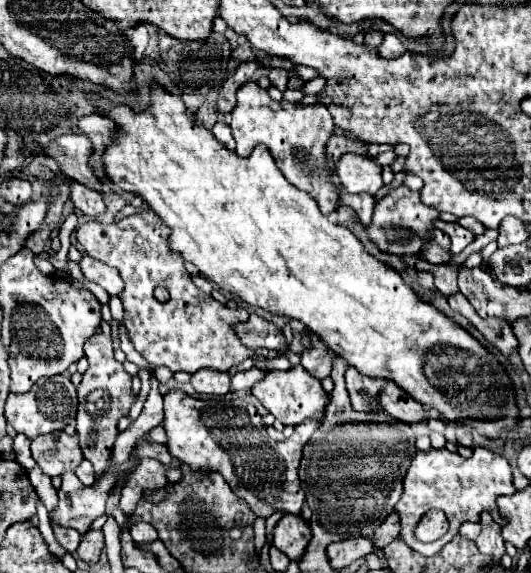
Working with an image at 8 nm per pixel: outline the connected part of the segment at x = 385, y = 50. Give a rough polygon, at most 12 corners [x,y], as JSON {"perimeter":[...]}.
{"perimeter":[[385,34],[377,48],[383,58],[399,58],[405,52],[395,34]]}

